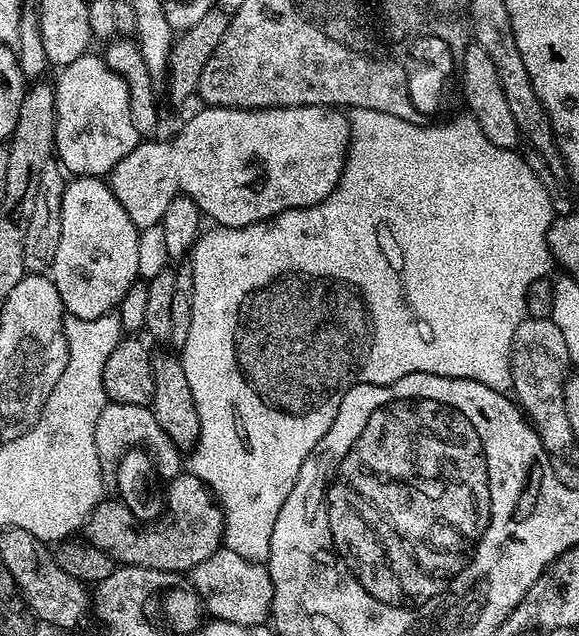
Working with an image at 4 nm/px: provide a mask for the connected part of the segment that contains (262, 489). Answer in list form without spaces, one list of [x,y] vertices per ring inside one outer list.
[[[353,108],[348,115],[350,121],[350,148],[346,150],[346,164],[342,170],[340,181],[336,189],[324,201],[320,201],[311,207],[297,207],[291,211],[281,211],[273,219],[265,223],[253,223],[247,227],[219,227],[214,231],[203,230],[199,234],[198,241],[192,252],[192,266],[194,268],[195,287],[192,293],[192,319],[188,330],[188,339],[180,349],[180,358],[184,365],[184,374],[188,376],[188,389],[192,389],[192,401],[196,401],[196,413],[200,417],[200,433],[196,449],[188,455],[189,474],[200,477],[200,481],[210,492],[214,494],[222,509],[222,518],[226,524],[222,530],[224,546],[240,553],[253,563],[265,564],[270,557],[272,545],[272,529],[276,526],[276,517],[280,517],[280,509],[284,509],[284,501],[288,501],[288,493],[292,493],[292,485],[296,485],[296,477],[300,473],[300,465],[308,457],[310,451],[316,449],[320,437],[328,433],[328,425],[336,421],[336,413],[340,409],[340,401],[346,390],[352,385],[371,383],[372,385],[388,385],[400,381],[400,377],[408,377],[408,373],[436,373],[440,377],[452,377],[453,379],[471,379],[480,381],[480,385],[488,385],[488,389],[496,389],[503,393],[513,392],[512,373],[510,372],[510,354],[512,353],[512,337],[516,337],[516,329],[527,318],[526,298],[528,289],[538,279],[547,278],[551,273],[550,267],[555,266],[554,257],[550,253],[550,246],[546,238],[556,218],[553,211],[554,200],[550,199],[548,190],[544,189],[540,181],[533,175],[532,169],[526,163],[525,158],[517,155],[509,146],[494,145],[480,129],[477,121],[472,117],[466,119],[454,119],[451,123],[434,123],[438,121],[415,121],[414,119],[401,119],[392,117],[392,113],[380,113],[376,109]]]

